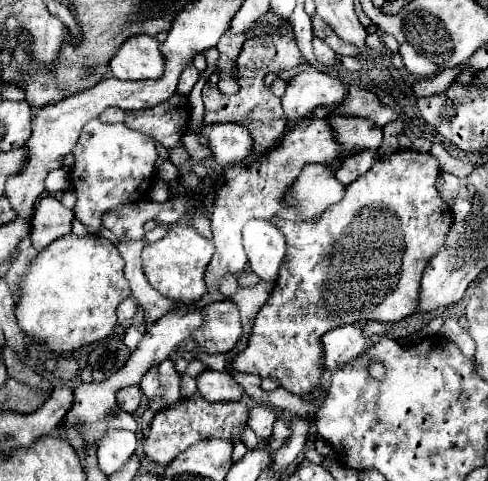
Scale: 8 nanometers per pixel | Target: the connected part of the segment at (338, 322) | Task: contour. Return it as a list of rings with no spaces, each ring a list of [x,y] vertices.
[[[397,150],[393,152],[389,158],[381,156],[373,162],[373,166],[369,168],[367,174],[363,174],[359,180],[355,180],[353,184],[347,186],[345,196],[341,202],[333,204],[333,208],[329,208],[329,212],[325,212],[325,216],[321,216],[321,220],[317,224],[305,224],[305,222],[291,222],[291,220],[279,220],[277,226],[279,230],[285,234],[287,238],[287,254],[285,254],[285,262],[281,264],[279,276],[275,280],[275,292],[271,292],[269,300],[265,302],[265,306],[258,312],[252,334],[249,339],[249,346],[245,348],[233,360],[233,368],[242,373],[257,374],[261,378],[275,378],[281,382],[281,386],[285,390],[289,390],[291,394],[297,396],[309,396],[313,391],[317,390],[321,382],[321,372],[323,372],[323,348],[321,348],[321,336],[333,328],[357,322],[369,322],[369,320],[377,320],[377,322],[399,322],[411,314],[415,314],[419,310],[419,282],[421,282],[421,274],[425,270],[425,264],[429,260],[429,256],[433,256],[433,252],[437,252],[437,248],[441,248],[441,244],[445,242],[445,236],[449,232],[451,226],[451,210],[445,204],[445,200],[439,196],[437,188],[435,188],[435,180],[439,176],[439,162],[431,156],[431,154],[423,154],[423,152],[415,152],[415,150]]]

